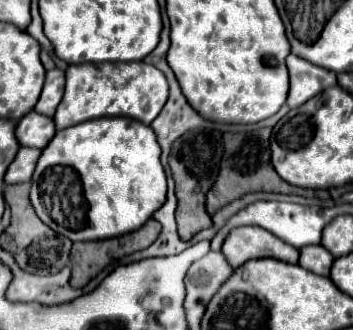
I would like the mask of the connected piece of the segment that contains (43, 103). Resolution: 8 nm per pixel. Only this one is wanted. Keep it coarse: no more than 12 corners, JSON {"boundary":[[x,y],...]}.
{"boundary":[[46,72],[40,100],[34,110],[54,116],[64,94],[64,72]]}

